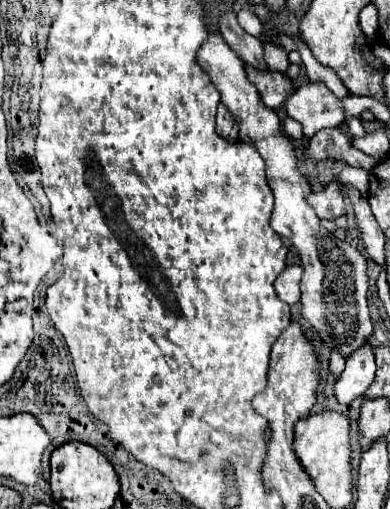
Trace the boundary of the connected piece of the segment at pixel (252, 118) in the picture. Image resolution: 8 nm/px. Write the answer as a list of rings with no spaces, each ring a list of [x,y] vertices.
[[[209,32],[205,44],[197,52],[197,64],[209,74],[211,82],[221,94],[221,102],[227,106],[239,126],[241,142],[251,144],[267,164],[267,182],[275,196],[275,208],[271,216],[271,228],[289,238],[297,248],[303,266],[301,278],[301,318],[313,326],[321,342],[339,350],[343,358],[349,358],[357,348],[365,346],[373,334],[373,324],[367,308],[367,260],[361,252],[351,248],[345,240],[335,240],[319,224],[317,214],[307,206],[305,196],[311,192],[307,180],[299,174],[295,152],[281,130],[277,114],[263,106],[255,86],[247,80],[243,60],[227,46],[227,42]]]

